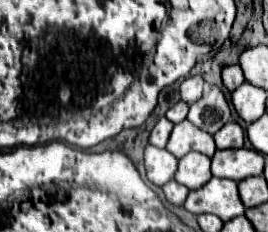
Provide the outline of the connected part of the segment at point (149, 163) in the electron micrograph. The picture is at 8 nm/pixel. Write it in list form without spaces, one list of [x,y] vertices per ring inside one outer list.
[[[148,145],[144,151],[144,165],[148,181],[152,181],[154,185],[164,185],[174,177],[178,159],[170,155],[168,149],[158,149],[154,145]]]

